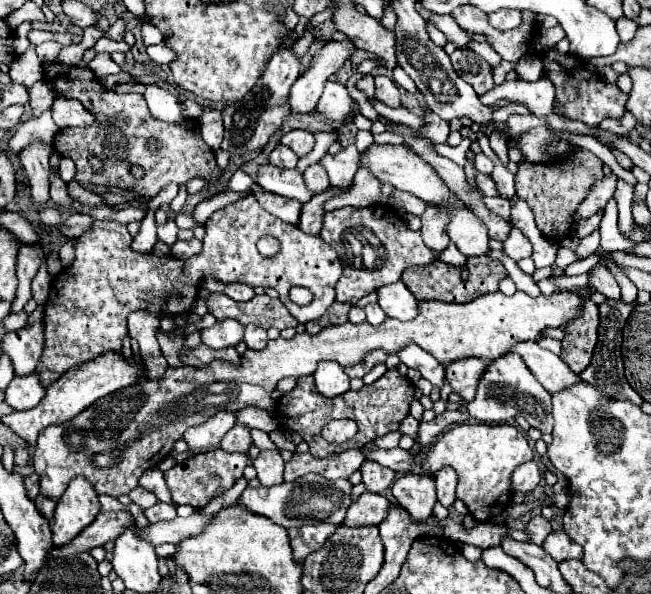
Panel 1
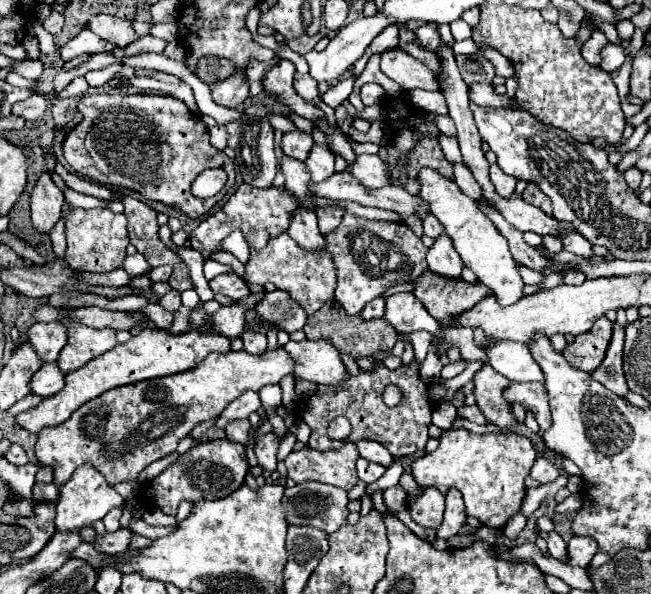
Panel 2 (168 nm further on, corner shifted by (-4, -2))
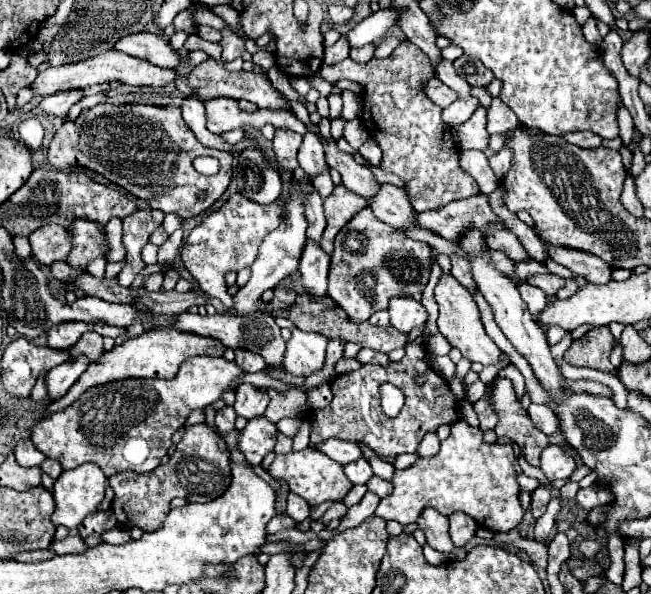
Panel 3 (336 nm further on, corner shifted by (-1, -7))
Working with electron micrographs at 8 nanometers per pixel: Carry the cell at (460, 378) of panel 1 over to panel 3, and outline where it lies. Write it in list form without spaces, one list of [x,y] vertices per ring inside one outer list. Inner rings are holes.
[[[496,379],[492,385],[490,401],[500,419],[494,429],[496,435],[514,441],[522,449],[524,459],[532,467],[540,467],[540,453],[548,447],[550,441],[540,429],[532,425],[526,409],[522,409],[520,405],[512,383],[508,379]]]

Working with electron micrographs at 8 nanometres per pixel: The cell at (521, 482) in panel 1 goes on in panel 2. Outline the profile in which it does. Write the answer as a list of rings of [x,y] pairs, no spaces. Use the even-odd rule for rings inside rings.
[[[537,458],[533,468],[531,468],[531,478],[541,482],[541,484],[549,484],[559,476],[559,468],[555,464],[551,464],[545,458]]]

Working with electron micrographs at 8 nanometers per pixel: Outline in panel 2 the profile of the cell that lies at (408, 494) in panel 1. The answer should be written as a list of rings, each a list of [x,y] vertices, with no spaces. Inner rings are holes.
[[[403,472],[399,486],[409,496],[411,520],[425,528],[439,528],[445,512],[445,496],[435,488],[423,488],[423,492],[419,492],[419,484],[415,484],[409,472]]]

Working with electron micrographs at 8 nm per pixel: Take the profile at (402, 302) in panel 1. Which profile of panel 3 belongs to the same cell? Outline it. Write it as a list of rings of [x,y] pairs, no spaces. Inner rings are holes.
[[[396,297],[390,301],[390,323],[402,333],[410,333],[414,327],[426,323],[428,313],[424,305],[412,297]]]

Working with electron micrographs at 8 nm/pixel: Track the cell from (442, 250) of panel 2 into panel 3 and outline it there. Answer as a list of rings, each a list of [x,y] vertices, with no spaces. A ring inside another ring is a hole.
[[[442,275],[440,283],[434,289],[434,297],[436,303],[440,307],[440,315],[438,315],[438,331],[448,339],[448,343],[456,349],[462,351],[464,357],[468,357],[472,363],[478,361],[482,365],[492,365],[500,359],[502,351],[496,347],[496,343],[486,335],[484,325],[480,321],[480,311],[476,301],[472,299],[470,291],[466,287],[462,287],[454,277],[450,275]]]

